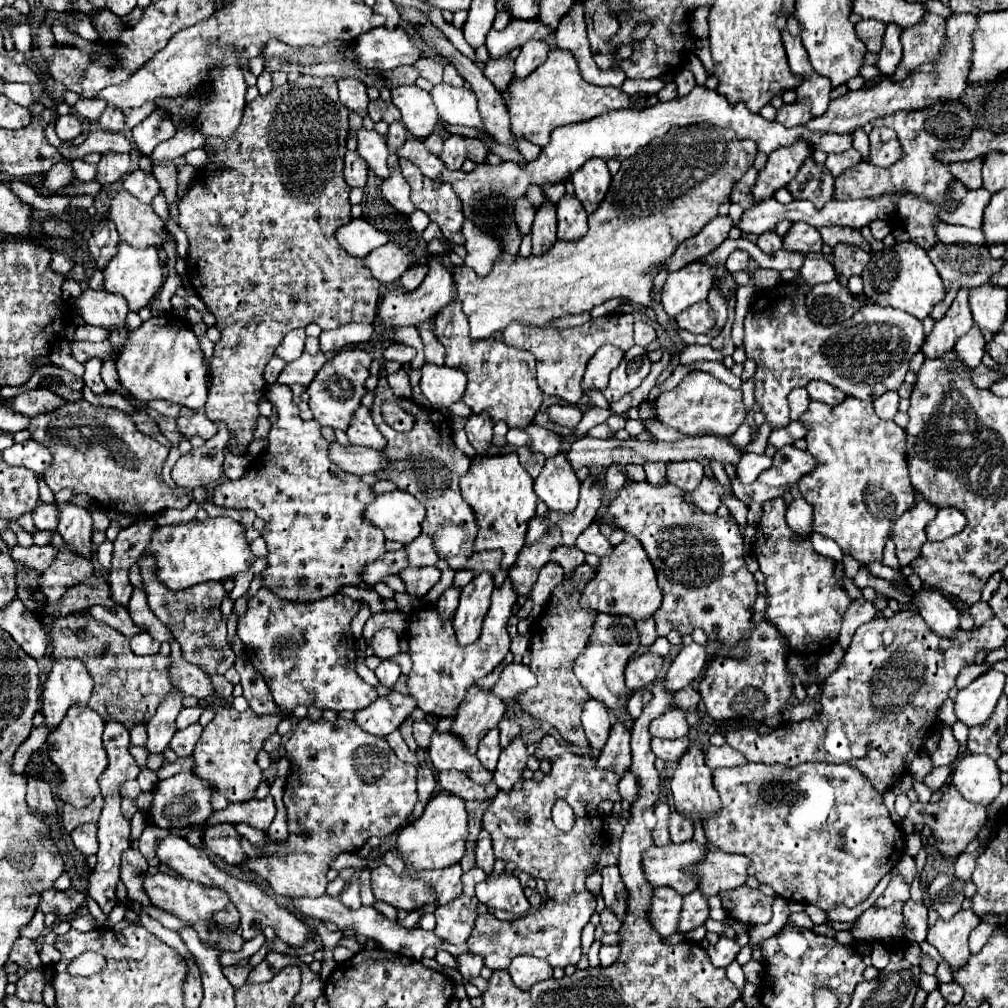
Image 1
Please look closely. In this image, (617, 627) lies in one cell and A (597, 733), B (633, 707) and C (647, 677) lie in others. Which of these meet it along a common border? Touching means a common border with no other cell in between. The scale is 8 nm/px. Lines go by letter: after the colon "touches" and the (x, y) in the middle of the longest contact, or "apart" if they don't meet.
A: touches (600, 702)
B: touches (626, 707)
C: touches (624, 671)

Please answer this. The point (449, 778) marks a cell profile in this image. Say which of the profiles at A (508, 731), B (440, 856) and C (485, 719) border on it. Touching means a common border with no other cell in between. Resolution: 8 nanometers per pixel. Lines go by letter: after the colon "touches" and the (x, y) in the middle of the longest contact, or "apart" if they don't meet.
A: apart
B: touches (453, 795)
C: apart

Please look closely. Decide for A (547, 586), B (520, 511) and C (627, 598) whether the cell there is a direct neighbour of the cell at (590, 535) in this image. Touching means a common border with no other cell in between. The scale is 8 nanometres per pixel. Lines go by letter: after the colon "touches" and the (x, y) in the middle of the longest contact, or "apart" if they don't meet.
A: apart
B: apart
C: touches (607, 554)

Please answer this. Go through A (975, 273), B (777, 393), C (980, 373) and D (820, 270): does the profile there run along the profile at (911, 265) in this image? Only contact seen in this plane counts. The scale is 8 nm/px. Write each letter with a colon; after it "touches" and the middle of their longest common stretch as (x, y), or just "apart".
A: touches (939, 277)
B: touches (897, 309)
C: apart
D: apart

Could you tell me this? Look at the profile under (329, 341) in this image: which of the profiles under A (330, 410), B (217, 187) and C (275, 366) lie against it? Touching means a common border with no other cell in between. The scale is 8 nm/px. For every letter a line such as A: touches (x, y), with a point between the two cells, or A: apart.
A: touches (344, 348)
B: touches (348, 323)
C: apart

